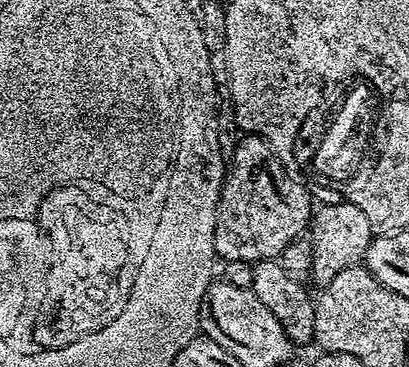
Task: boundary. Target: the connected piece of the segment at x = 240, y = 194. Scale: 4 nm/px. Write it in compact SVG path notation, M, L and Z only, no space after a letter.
M244 135L235 142L226 161L224 184L216 205L214 247L217 258L253 263L279 258L281 251L309 228L314 204L303 180L284 170L261 137Z

